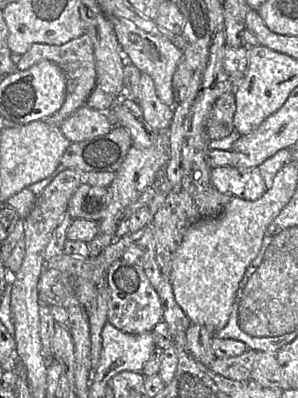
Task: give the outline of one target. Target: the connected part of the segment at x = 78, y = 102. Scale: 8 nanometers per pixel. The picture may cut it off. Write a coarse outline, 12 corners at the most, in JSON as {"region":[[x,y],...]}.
{"region":[[83,34],[62,45],[33,44],[16,70],[42,60],[58,65],[66,96],[44,119],[62,124],[85,105],[97,70],[92,40]]}

